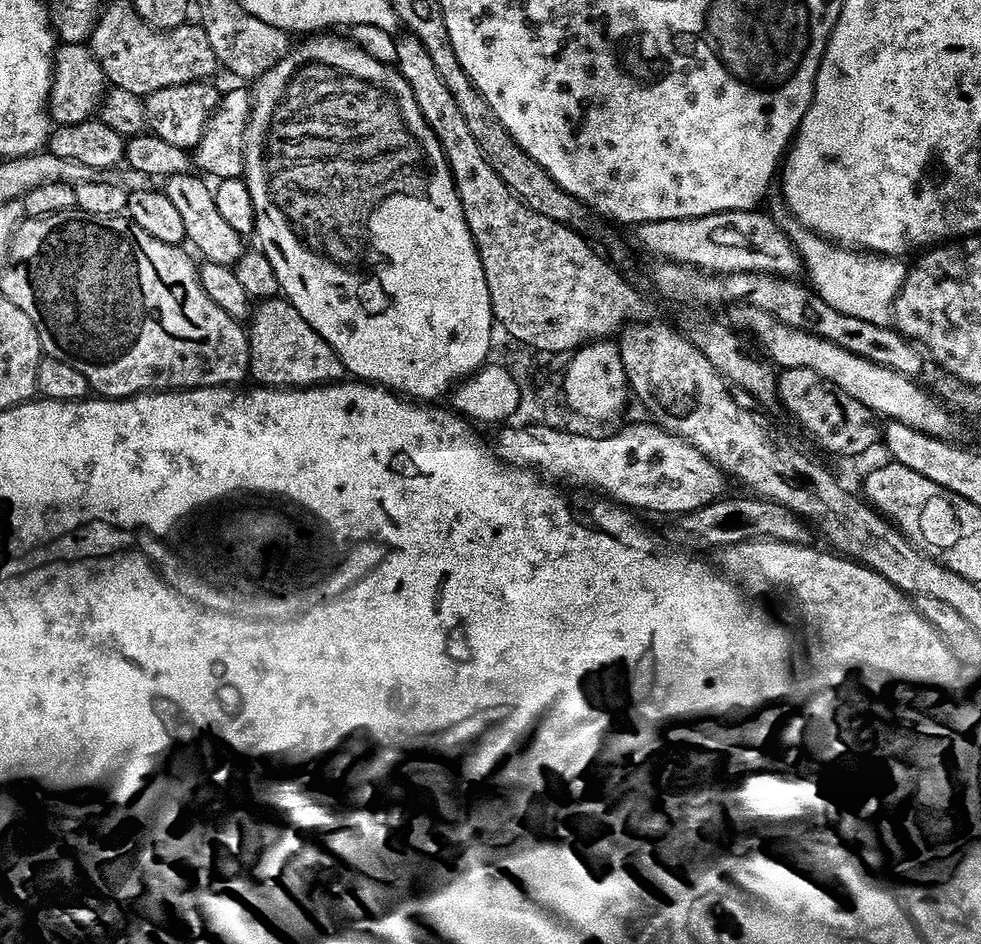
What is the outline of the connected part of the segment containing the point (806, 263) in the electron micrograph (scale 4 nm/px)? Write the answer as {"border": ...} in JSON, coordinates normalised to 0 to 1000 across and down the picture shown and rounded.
{"border":[[[814,235],[801,242],[807,260],[815,269],[819,287],[832,310],[850,328],[879,341],[905,345],[910,342],[909,321],[919,307],[927,281],[916,271],[898,271],[891,267],[870,265],[867,262],[842,254]]]}

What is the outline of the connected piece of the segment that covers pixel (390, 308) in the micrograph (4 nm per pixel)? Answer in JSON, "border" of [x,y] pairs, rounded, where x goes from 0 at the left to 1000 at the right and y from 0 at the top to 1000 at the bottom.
{"border":[[[318,36],[307,41],[310,42],[307,47],[299,46],[284,66],[259,86],[257,115],[249,147],[247,188],[255,201],[255,214],[261,228],[259,250],[265,253],[264,266],[269,268],[275,282],[279,282],[279,290],[283,290],[288,317],[296,319],[300,328],[304,328],[304,333],[308,333],[308,337],[312,337],[312,341],[316,341],[322,353],[343,372],[356,399],[399,411],[401,415],[424,426],[444,426],[453,414],[454,418],[473,399],[492,390],[498,380],[504,349],[499,307],[495,303],[479,239],[475,239],[475,231],[471,227],[471,214],[465,204],[465,194],[455,172],[455,163],[426,114],[422,95],[418,95],[414,83],[410,83],[401,69],[385,66],[385,61],[373,57],[373,53],[360,47],[358,41],[351,39],[350,42],[338,37],[343,36]]]}

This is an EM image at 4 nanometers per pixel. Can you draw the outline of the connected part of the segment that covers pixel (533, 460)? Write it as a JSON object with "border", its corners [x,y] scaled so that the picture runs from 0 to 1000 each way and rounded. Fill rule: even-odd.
{"border":[[[668,447],[661,449],[640,449],[637,453],[621,457],[620,462],[612,464],[597,463],[595,460],[579,459],[576,453],[540,450],[535,453],[511,452],[504,466],[504,478],[516,492],[531,496],[540,496],[563,511],[574,511],[576,514],[588,513],[588,518],[609,517],[613,526],[627,530],[628,533],[644,540],[657,538],[661,542],[689,542],[696,544],[706,542],[721,534],[727,534],[743,520],[743,505],[731,492],[724,489],[716,477],[686,458],[680,458]]]}

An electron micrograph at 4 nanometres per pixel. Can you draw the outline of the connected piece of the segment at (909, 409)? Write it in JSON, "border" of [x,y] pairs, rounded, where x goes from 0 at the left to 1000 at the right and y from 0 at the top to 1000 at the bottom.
{"border":[[[759,325],[757,331],[764,350],[771,352],[772,358],[779,363],[779,369],[783,372],[782,380],[788,387],[796,391],[830,392],[830,396],[838,396],[842,405],[850,405],[854,413],[862,413],[866,422],[875,422],[875,426],[893,438],[894,442],[904,443],[906,446],[914,445],[949,462],[973,463],[976,442],[933,401],[906,390],[904,386],[887,383],[882,377],[876,377],[874,373],[867,373],[865,369],[860,369],[849,360],[841,360],[839,356],[831,356],[829,352],[819,352],[815,347],[801,345],[783,331],[765,325]]]}

